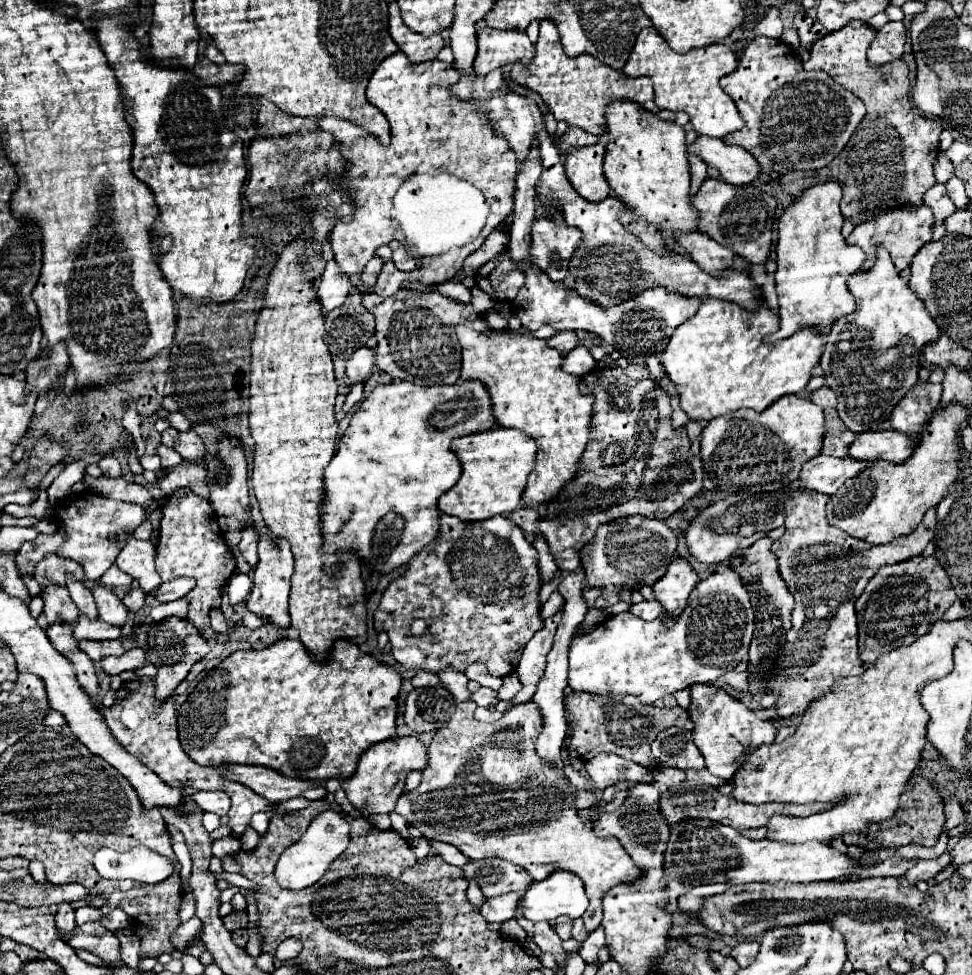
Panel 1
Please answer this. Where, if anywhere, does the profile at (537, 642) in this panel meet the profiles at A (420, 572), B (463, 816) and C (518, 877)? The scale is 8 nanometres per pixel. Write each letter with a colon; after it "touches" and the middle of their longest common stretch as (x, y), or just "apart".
A: touches (526, 645)
B: touches (520, 704)
C: apart

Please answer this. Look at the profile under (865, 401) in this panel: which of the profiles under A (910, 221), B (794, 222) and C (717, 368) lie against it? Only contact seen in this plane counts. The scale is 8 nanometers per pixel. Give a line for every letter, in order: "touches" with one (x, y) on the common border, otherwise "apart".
A: touches (876, 258)
B: touches (850, 290)
C: touches (821, 353)

